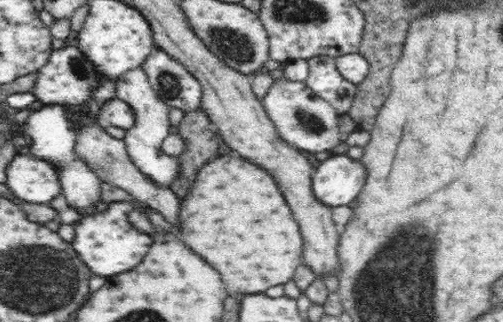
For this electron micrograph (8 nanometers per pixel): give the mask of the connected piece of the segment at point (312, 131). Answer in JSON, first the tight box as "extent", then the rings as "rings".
{"extent":[261,79,341,152],"rings":[[[277,79],[266,96],[261,98],[261,104],[271,123],[275,125],[279,138],[300,150],[324,152],[324,150],[332,150],[341,142],[337,111],[327,100],[308,89],[305,82]]]}

